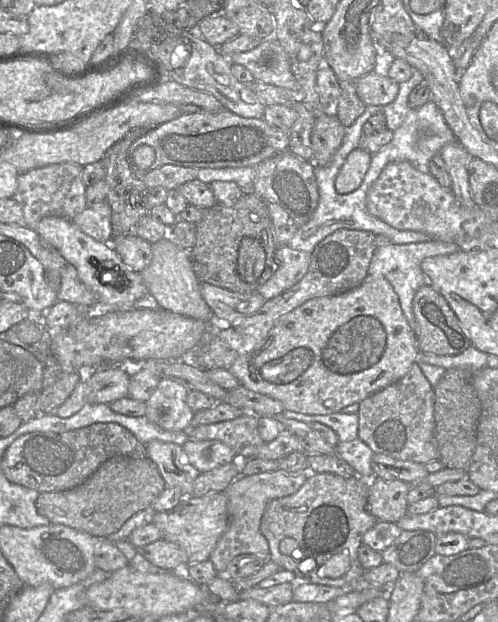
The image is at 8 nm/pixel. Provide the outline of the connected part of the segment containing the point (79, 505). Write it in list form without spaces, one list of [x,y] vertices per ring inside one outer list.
[[[114,457],[103,463],[83,484],[74,489],[39,493],[35,507],[51,524],[65,525],[102,540],[117,532],[136,513],[151,510],[152,504],[166,487],[157,466],[148,457],[142,459]]]

